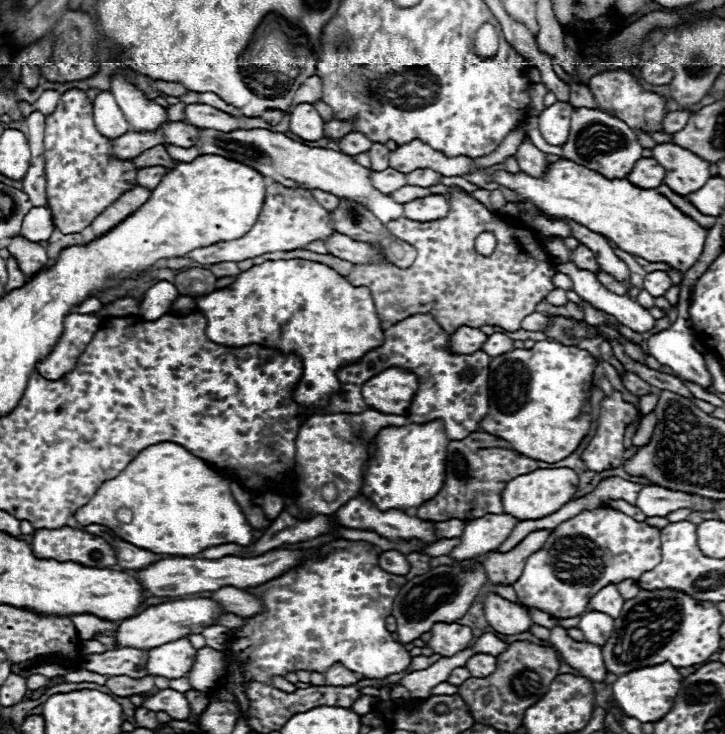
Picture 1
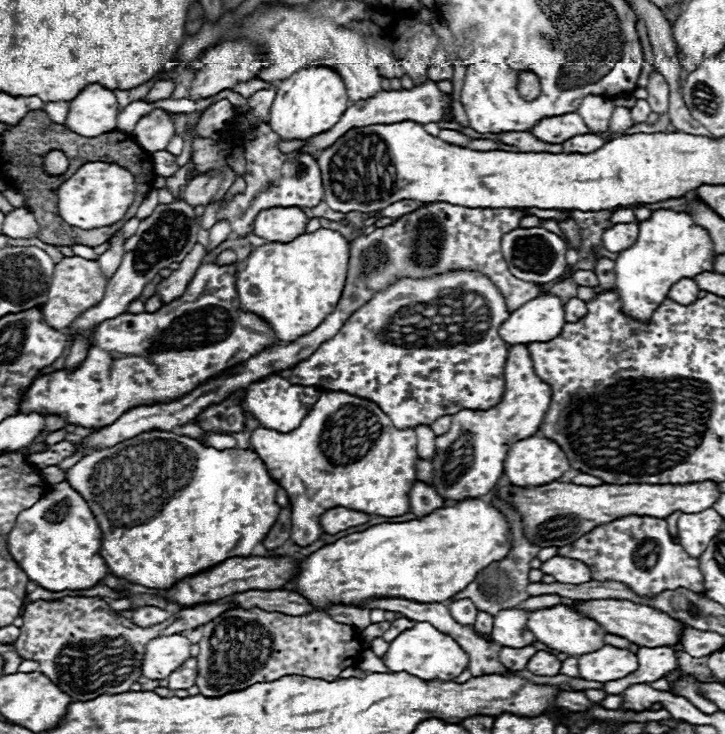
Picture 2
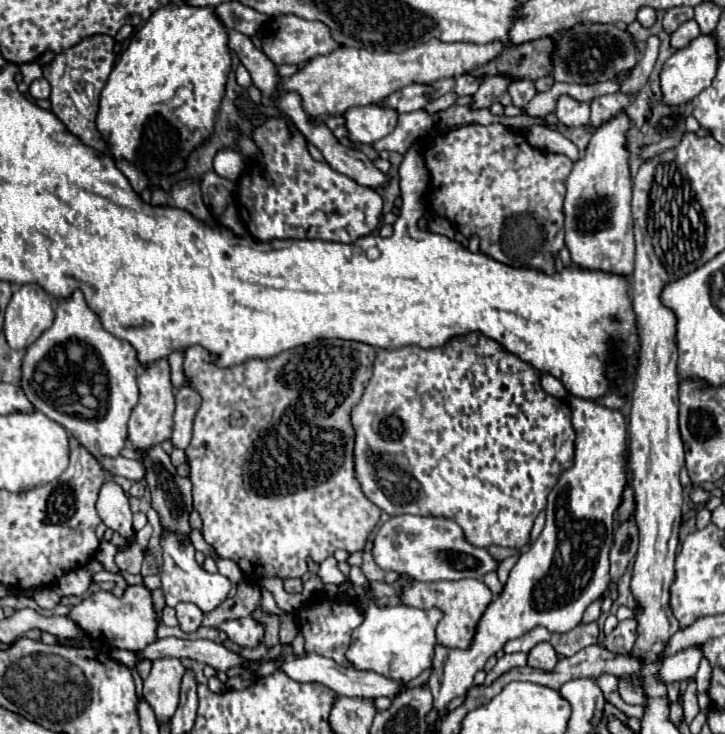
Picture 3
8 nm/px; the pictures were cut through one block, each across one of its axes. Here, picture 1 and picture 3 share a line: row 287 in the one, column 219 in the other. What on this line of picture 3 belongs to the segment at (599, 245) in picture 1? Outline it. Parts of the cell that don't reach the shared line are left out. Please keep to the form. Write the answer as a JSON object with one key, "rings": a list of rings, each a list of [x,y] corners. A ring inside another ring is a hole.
{"rings":[[[250,616],[248,618],[236,618],[236,620],[226,620],[218,626],[218,630],[226,632],[232,642],[238,642],[240,646],[256,646],[262,640],[262,626],[254,622]]]}

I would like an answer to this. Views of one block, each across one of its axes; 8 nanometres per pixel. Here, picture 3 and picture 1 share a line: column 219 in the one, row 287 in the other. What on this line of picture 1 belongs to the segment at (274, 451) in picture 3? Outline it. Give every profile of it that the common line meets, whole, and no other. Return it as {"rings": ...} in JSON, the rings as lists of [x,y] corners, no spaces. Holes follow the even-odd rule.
{"rings":[[[454,194],[448,196],[450,200],[450,214],[440,220],[432,222],[414,222],[408,218],[398,218],[386,224],[390,234],[396,238],[408,242],[410,246],[416,248],[418,256],[414,264],[406,270],[396,268],[396,266],[382,266],[382,264],[354,264],[352,272],[348,274],[348,282],[354,286],[366,286],[372,292],[376,312],[382,322],[392,322],[398,324],[398,320],[404,320],[406,316],[416,316],[416,314],[430,314],[446,328],[446,332],[454,332],[458,326],[470,326],[470,328],[480,328],[484,324],[488,326],[500,326],[508,332],[520,330],[520,322],[534,312],[534,306],[548,296],[552,286],[552,276],[556,274],[546,250],[542,244],[536,240],[534,232],[522,226],[520,222],[506,222],[504,218],[496,218],[490,214],[480,202],[472,200],[470,196],[464,194]],[[482,232],[494,232],[496,234],[496,250],[490,256],[482,256],[476,252],[474,242]]]}

